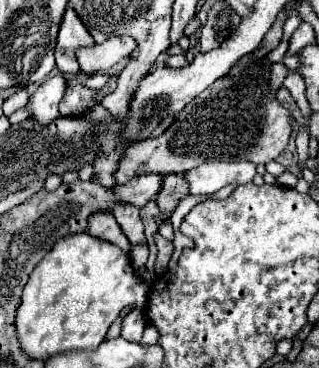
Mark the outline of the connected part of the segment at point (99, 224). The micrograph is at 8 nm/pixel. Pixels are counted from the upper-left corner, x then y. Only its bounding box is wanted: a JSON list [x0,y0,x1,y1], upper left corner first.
[89,214,131,254]

